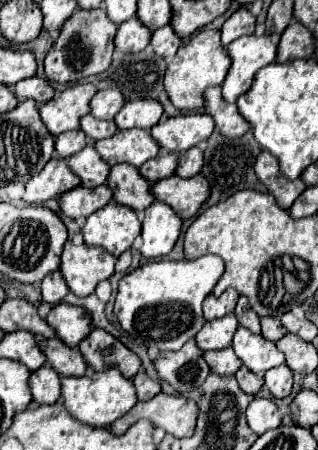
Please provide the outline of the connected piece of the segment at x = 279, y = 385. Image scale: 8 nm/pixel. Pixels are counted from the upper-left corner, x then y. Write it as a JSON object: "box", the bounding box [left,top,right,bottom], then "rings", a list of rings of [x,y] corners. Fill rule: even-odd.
{"box":[264,364,292,398],"rings":[[[286,364],[276,366],[264,374],[264,386],[274,398],[286,398],[292,390],[292,372]]]}

